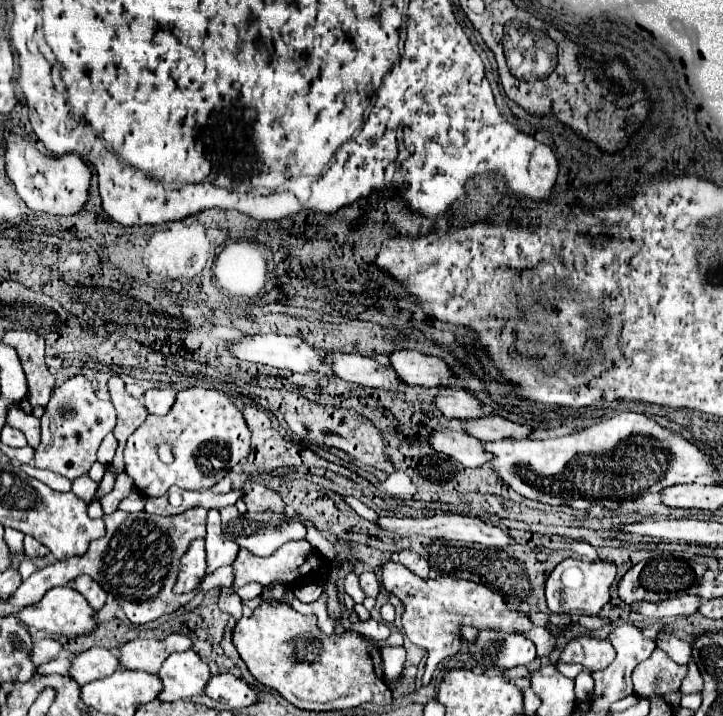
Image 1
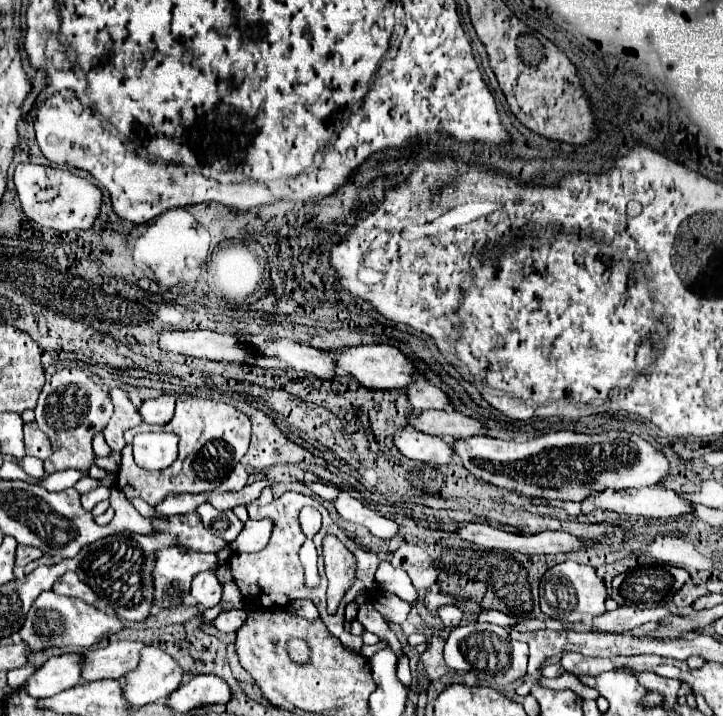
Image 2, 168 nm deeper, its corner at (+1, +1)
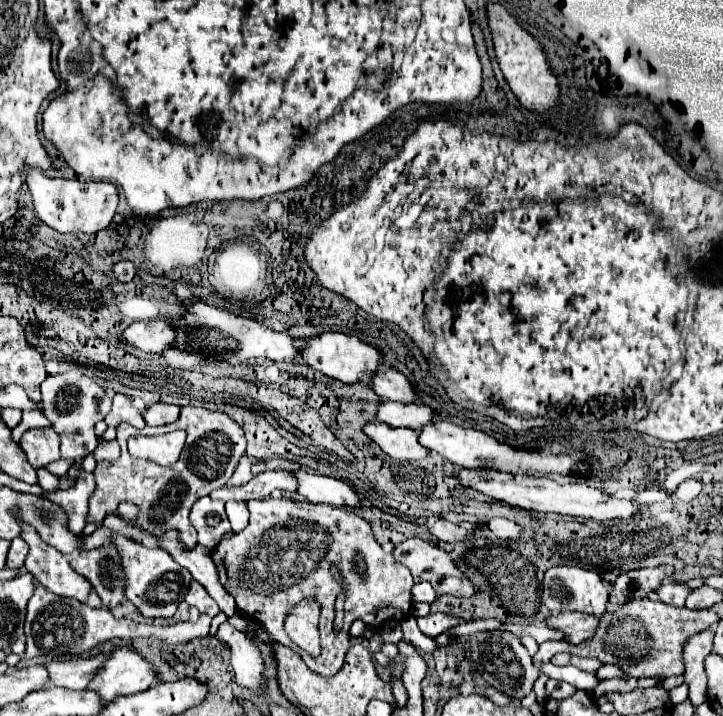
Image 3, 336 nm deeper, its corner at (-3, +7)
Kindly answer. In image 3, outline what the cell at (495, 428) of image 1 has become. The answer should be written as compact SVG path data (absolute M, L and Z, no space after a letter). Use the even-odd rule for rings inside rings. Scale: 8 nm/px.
M380 402L376 420L388 426L402 426L402 428L420 428L420 424L428 424L428 420L436 418L434 412L424 404L406 404L406 402Z

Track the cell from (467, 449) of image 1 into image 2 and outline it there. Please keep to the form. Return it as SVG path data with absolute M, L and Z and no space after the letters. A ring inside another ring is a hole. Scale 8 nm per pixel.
M404 428L394 436L394 444L398 450L412 460L432 462L432 464L450 464L454 462L454 448L442 438L428 436L424 432L416 432L412 428Z

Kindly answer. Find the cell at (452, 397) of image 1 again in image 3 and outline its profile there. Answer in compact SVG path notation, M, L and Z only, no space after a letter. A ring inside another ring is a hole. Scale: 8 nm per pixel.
M394 368L378 370L372 376L370 386L384 400L398 400L398 402L416 402L418 400L408 378Z

